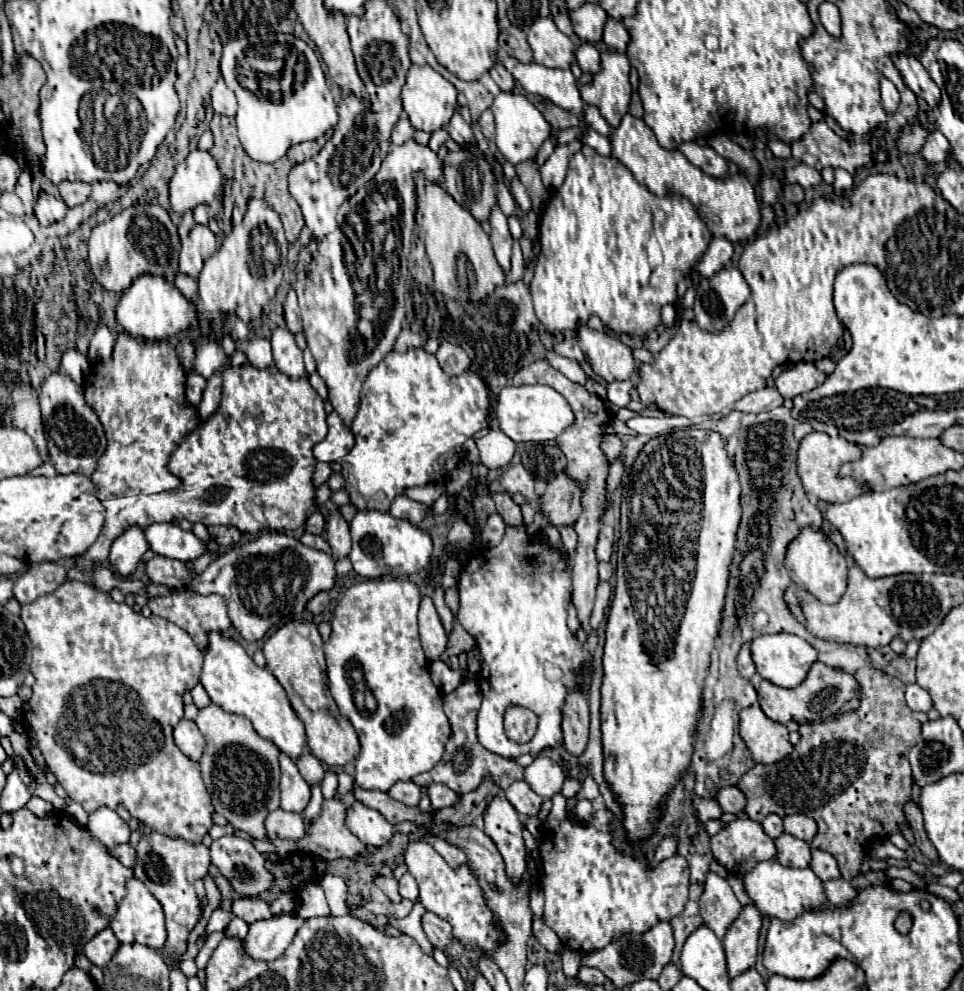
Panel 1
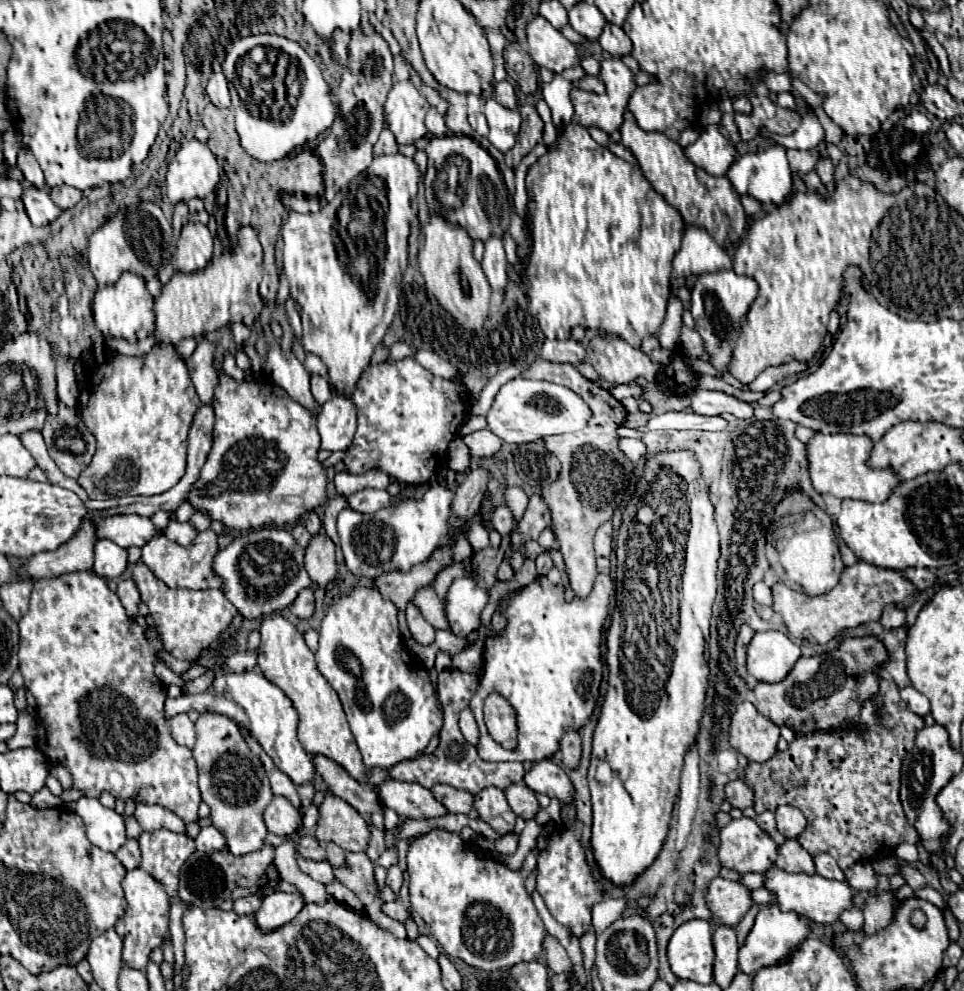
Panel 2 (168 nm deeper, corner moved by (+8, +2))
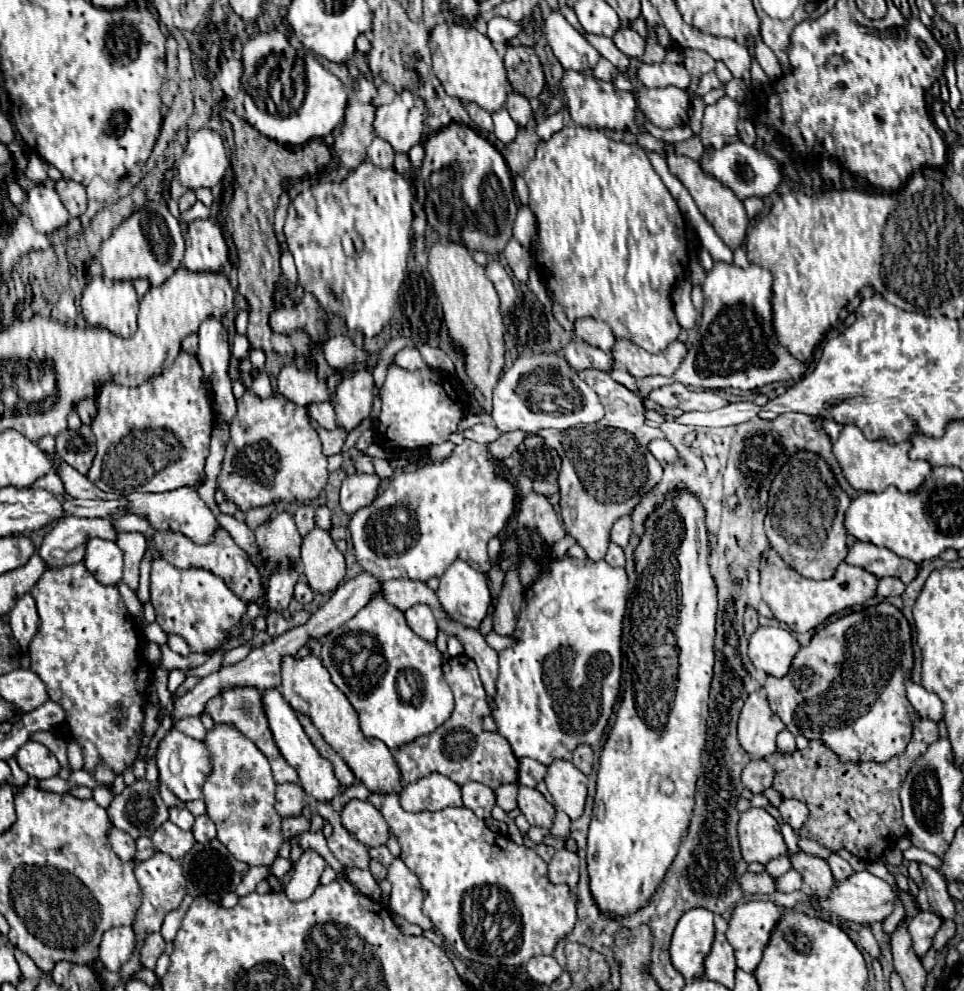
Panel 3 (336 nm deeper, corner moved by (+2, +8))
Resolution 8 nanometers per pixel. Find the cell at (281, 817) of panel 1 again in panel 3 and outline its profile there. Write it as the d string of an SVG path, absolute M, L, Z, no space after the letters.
M284 783L276 787L276 811L282 819L298 817L304 809L304 791L296 783Z

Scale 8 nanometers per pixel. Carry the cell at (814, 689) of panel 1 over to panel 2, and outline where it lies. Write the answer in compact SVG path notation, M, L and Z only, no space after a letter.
M848 637L838 643L830 653L800 657L792 671L780 683L758 683L754 687L756 709L774 721L774 725L790 727L794 733L838 731L852 725L860 725L860 709L864 701L876 699L880 683L876 669L888 663L888 651L884 643L874 637Z

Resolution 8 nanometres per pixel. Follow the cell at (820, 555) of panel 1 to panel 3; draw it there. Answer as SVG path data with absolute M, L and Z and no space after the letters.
M800 451L800 455L788 459L772 481L766 515L766 537L770 547L802 577L830 579L848 555L844 529L844 511L848 503L850 497L838 487L824 459Z

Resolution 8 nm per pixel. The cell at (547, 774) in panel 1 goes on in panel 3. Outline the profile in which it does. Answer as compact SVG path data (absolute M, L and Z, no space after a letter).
M558 759L548 765L544 783L554 797L554 805L560 807L570 819L578 819L582 815L588 779L580 769L576 769L570 761Z

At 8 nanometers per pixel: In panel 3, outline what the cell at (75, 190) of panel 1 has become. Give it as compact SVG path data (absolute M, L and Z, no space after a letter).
M60 179L60 181L56 181L56 191L58 191L62 203L66 205L68 213L72 217L78 217L86 211L86 189L84 189L84 185L70 181L70 179Z

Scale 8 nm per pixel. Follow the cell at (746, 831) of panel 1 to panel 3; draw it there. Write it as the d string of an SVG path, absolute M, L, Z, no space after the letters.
M750 807L740 815L738 841L742 859L748 863L758 861L766 865L768 861L788 853L778 821L768 811L756 807Z

